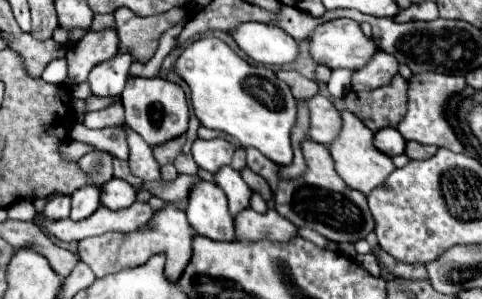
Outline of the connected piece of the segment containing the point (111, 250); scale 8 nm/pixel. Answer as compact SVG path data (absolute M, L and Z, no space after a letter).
M166 204L164 208L154 212L154 218L150 218L150 222L146 226L134 230L132 234L106 232L100 236L80 240L78 242L78 256L80 256L80 260L84 260L94 270L96 278L102 278L106 274L114 274L114 272L128 268L128 266L140 266L152 254L164 252L166 254L166 276L172 282L176 282L180 278L182 270L186 268L186 264L190 262L192 238L194 238L194 228L190 226L186 212L172 206L172 204Z

